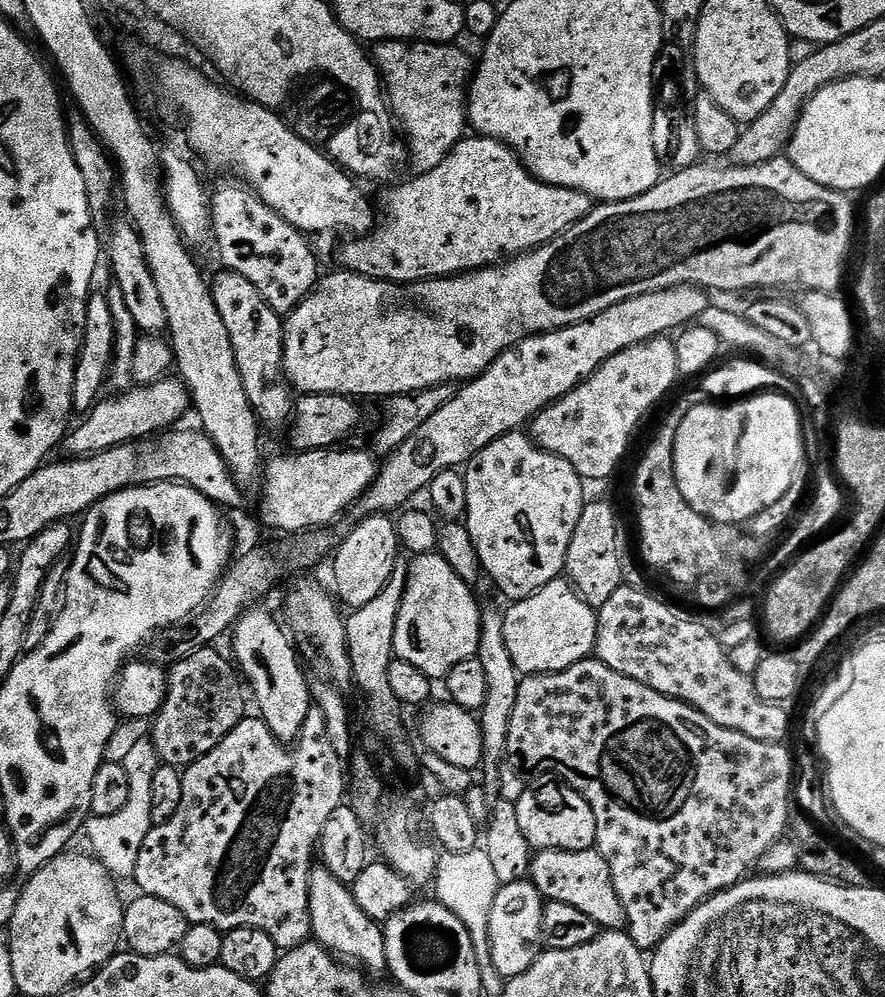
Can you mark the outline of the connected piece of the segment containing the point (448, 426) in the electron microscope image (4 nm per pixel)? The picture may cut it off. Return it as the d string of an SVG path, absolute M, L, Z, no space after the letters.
M679 284L666 290L647 292L641 296L626 298L588 320L565 328L555 328L553 332L526 336L512 347L505 348L481 376L467 381L456 391L454 398L450 398L450 402L442 406L442 410L434 410L434 414L430 414L430 418L426 418L426 422L422 422L422 426L418 426L418 430L414 430L414 434L410 434L410 438L406 438L406 442L402 442L402 446L383 461L375 483L358 501L361 513L392 514L395 513L395 508L403 509L407 500L414 499L419 492L421 495L427 489L438 472L445 472L448 468L463 469L468 459L490 446L490 442L505 436L507 432L523 429L537 412L543 412L549 404L555 404L568 392L573 392L580 384L589 380L611 356L617 356L619 352L624 352L636 344L645 344L648 340L675 333L699 321L701 314L710 307L708 296L705 289L697 288L694 284Z

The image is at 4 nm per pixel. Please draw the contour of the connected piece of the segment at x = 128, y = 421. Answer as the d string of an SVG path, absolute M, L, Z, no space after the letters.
M165 378L148 387L136 386L117 396L120 396L117 400L101 399L93 407L92 411L81 419L84 421L77 428L75 425L65 435L62 441L62 448L63 451L68 451L65 453L69 457L96 456L99 452L105 452L108 448L124 446L129 442L143 441L148 438L143 438L143 436L148 436L151 432L161 431L160 433L163 433L165 430L171 429L177 422L180 422L175 422L175 420L182 419L184 411L187 408L189 411L190 408L188 390L176 378Z

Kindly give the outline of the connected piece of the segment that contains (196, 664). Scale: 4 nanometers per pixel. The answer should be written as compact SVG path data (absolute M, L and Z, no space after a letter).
M215 647L203 648L167 669L168 693L150 724L150 739L161 764L189 768L198 758L210 754L246 718L246 688L241 673L227 655L216 651Z

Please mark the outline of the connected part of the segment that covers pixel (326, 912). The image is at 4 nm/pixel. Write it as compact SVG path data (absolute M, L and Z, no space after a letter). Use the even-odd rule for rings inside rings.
M316 866L312 869L308 893L310 894L310 922L315 943L327 948L337 958L355 962L357 965L365 964L365 966L360 965L365 969L385 967L384 929L377 921L362 914L362 906L358 906L358 902L352 897L349 885L334 878L330 870ZM352 960L357 960L357 962Z

